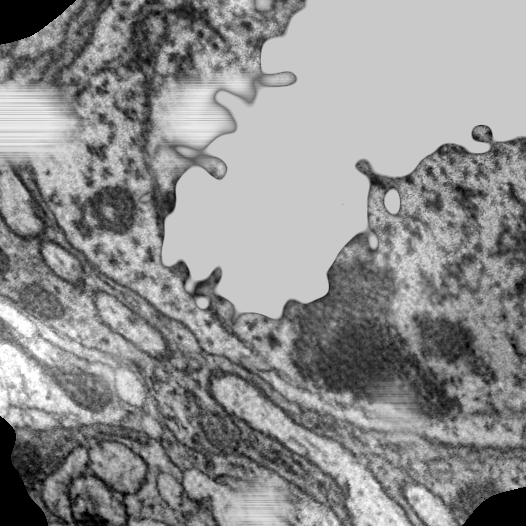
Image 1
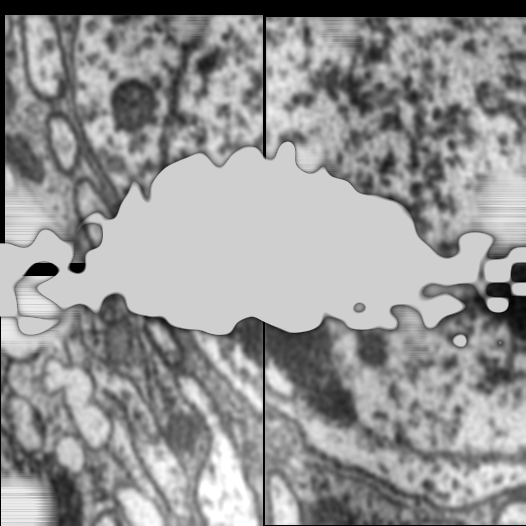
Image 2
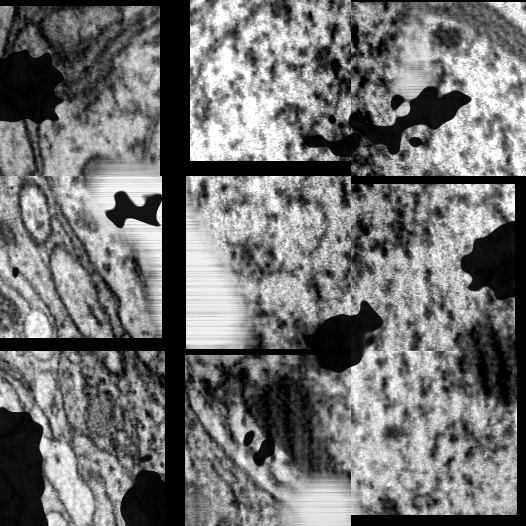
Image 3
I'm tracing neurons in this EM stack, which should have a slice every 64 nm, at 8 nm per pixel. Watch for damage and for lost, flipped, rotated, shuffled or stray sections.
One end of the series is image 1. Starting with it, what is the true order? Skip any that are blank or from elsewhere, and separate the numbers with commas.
1, 2, 3

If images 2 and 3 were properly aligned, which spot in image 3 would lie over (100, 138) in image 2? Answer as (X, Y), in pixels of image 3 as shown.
(69, 194)

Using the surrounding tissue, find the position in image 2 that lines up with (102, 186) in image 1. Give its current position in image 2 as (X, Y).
(130, 75)

